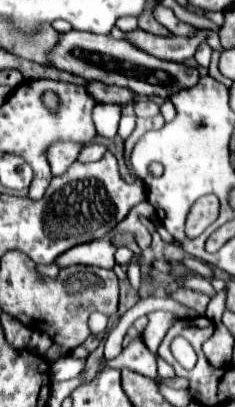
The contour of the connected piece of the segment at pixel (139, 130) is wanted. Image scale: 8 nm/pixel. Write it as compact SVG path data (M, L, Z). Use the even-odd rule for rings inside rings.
M156 116L156 118L138 118L138 120L136 120L134 132L132 132L130 138L124 142L124 160L126 160L126 166L128 166L130 174L132 174L132 166L130 166L130 162L128 162L128 154L130 154L132 146L134 146L148 130L160 130L160 126L164 126L164 118L162 118L162 116Z

